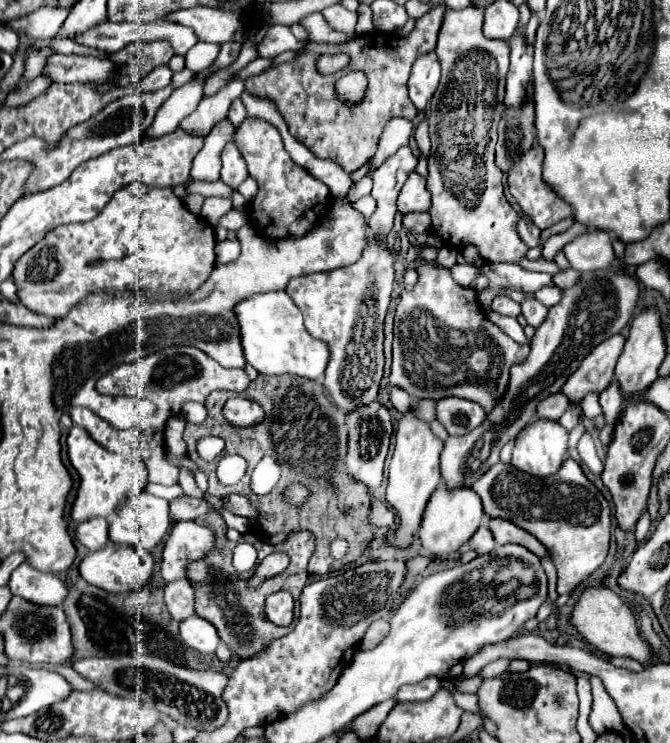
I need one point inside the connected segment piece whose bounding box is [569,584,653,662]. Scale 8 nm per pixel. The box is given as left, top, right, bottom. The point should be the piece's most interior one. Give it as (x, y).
(600, 616)

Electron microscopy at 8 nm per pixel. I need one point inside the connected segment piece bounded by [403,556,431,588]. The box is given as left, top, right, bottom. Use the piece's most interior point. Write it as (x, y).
(415, 566)

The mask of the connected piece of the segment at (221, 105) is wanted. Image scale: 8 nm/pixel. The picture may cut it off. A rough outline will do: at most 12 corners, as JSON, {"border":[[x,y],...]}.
{"border":[[243,82],[205,96],[181,128],[205,134],[207,124],[226,118],[231,102],[241,96]]}

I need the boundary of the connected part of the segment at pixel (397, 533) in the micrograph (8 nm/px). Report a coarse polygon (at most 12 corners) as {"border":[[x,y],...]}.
{"border":[[411,412],[399,422],[387,504],[385,544],[413,546],[441,484],[443,442]]}

